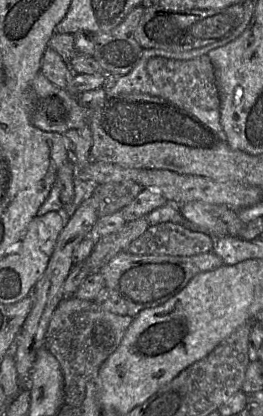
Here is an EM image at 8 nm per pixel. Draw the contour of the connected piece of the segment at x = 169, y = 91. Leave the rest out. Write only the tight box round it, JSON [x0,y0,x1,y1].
[147,54,219,109]

